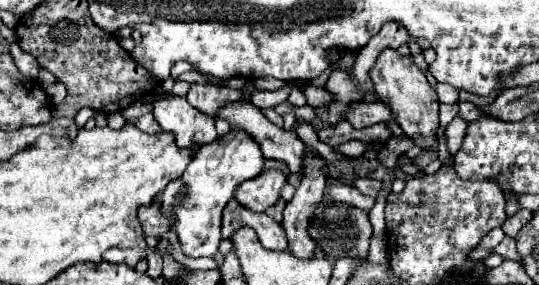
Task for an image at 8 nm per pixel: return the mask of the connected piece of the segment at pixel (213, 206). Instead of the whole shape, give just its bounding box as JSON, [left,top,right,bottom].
[160,130,264,258]

